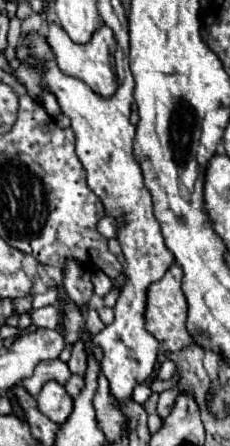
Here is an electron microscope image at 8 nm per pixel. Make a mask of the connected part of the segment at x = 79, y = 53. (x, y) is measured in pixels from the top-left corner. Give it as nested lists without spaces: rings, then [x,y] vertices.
[[[49,21],[47,27],[45,27],[45,39],[57,59],[57,65],[59,69],[65,73],[65,75],[73,75],[77,79],[81,79],[85,85],[89,85],[95,93],[103,95],[103,97],[109,97],[115,93],[117,89],[117,75],[115,75],[115,39],[111,39],[111,29],[107,25],[101,25],[93,37],[89,39],[89,43],[73,43],[69,39],[69,35],[65,35],[65,31],[61,31],[61,25],[55,23],[55,21]]]

